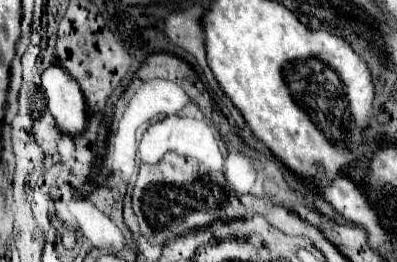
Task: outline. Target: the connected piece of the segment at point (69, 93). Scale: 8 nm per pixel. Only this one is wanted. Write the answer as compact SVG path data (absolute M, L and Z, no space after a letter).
M51 65L43 71L43 89L47 95L47 105L55 117L59 129L71 137L83 135L87 127L87 109L79 85L63 67Z

